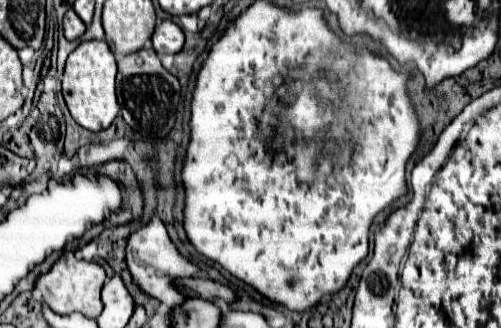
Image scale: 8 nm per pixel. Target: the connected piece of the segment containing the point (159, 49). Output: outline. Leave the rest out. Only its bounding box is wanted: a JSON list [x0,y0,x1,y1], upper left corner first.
[151,20,185,54]

